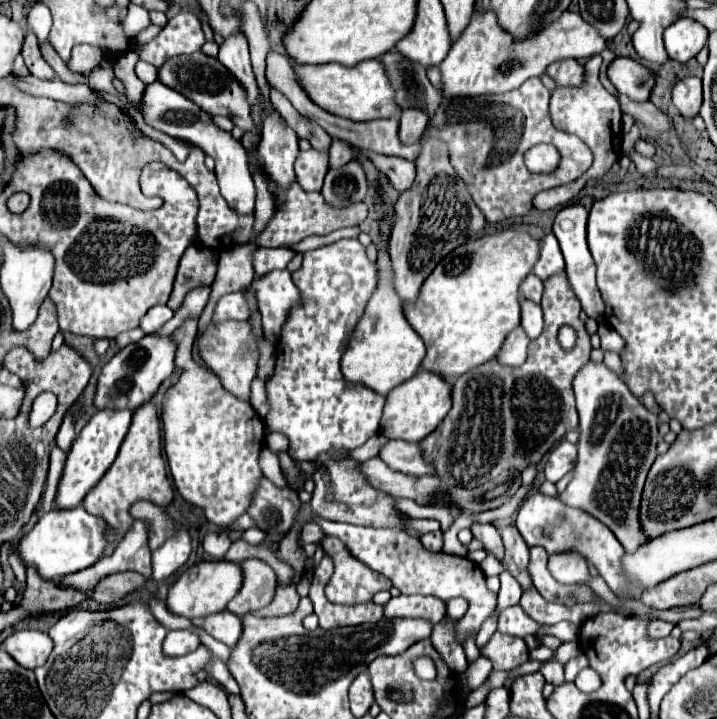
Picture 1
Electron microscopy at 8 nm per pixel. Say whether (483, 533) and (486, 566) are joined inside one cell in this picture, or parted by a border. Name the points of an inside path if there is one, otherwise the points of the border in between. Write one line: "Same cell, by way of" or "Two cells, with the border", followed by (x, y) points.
Two cells, with the border (488, 554), (495, 555), (498, 561), (501, 561), (503, 564), (505, 564)

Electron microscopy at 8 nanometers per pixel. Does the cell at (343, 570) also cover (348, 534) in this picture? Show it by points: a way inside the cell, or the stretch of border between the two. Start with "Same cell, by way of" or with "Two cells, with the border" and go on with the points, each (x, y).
Two cells, with the border (325, 537), (339, 539), (358, 561), (367, 565), (372, 571), (387, 577), (393, 586)

